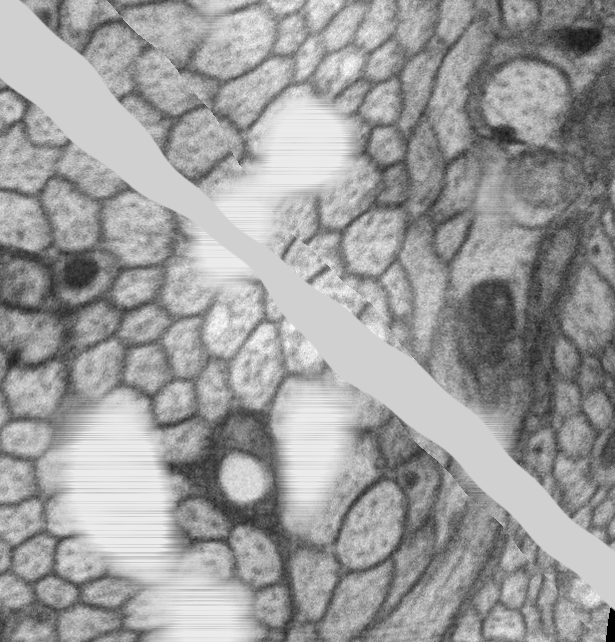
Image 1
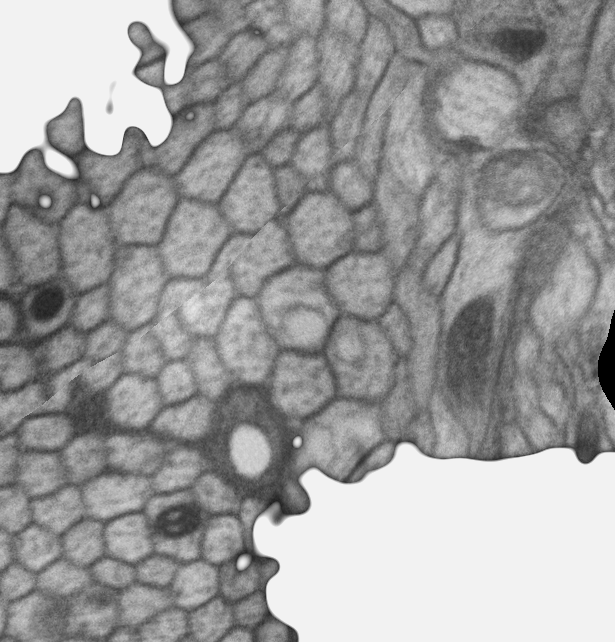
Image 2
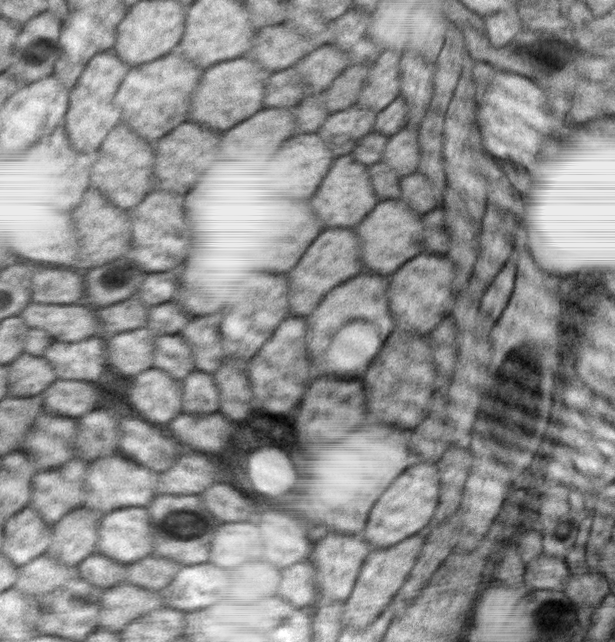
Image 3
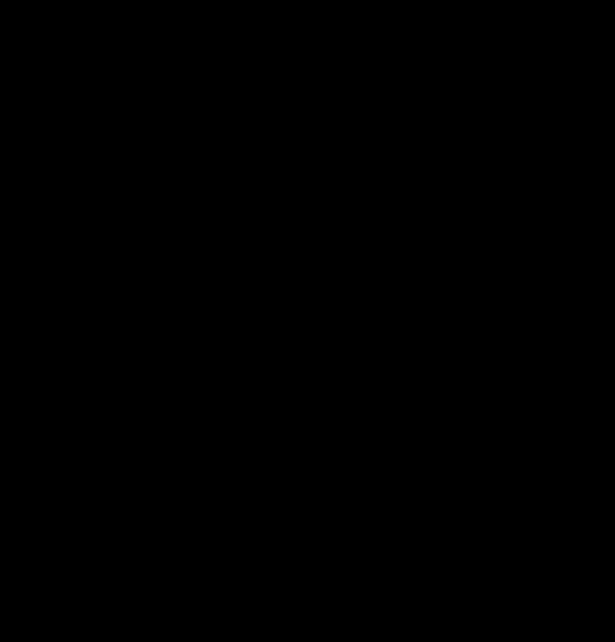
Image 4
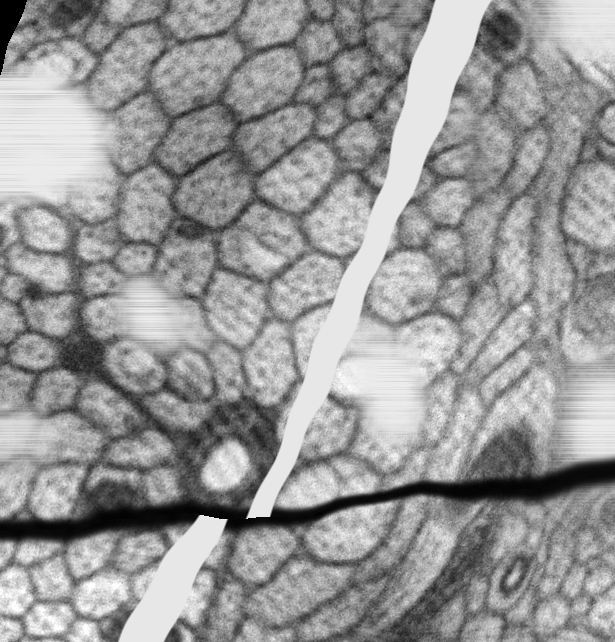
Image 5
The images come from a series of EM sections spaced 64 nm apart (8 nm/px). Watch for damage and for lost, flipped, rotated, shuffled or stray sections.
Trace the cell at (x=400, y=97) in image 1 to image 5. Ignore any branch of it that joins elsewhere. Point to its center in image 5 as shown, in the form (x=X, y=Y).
(x=448, y=201)

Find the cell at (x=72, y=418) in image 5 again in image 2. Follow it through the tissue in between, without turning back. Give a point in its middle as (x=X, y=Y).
(x=113, y=494)

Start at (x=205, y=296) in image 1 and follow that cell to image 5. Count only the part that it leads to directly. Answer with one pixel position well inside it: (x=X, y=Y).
(x=186, y=256)

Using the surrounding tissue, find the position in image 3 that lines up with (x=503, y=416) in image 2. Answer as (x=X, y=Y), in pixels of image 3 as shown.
(x=553, y=449)

